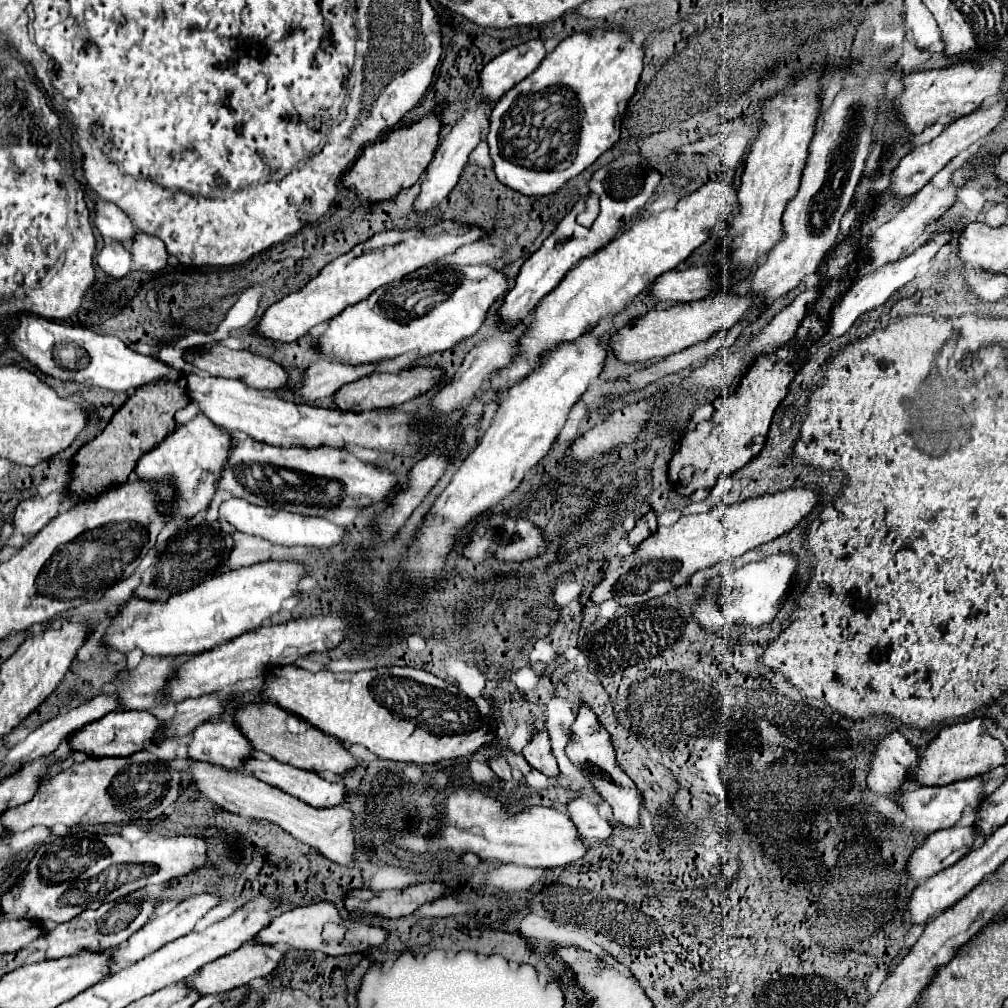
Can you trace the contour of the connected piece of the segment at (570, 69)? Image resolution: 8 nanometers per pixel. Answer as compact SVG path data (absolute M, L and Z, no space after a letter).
M596 30L594 36L568 36L550 54L546 54L546 58L544 54L542 40L530 40L526 44L514 46L484 66L478 84L482 102L498 102L492 108L488 132L494 172L504 186L524 196L550 196L558 192L568 180L576 178L582 170L594 164L600 154L618 142L620 120L626 110L626 102L636 90L642 72L644 50L642 46L630 44L630 38L618 30Z

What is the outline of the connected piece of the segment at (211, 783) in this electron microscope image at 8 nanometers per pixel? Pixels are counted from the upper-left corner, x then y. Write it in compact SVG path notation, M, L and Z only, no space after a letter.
M186 760L186 772L194 780L194 786L200 790L202 796L218 804L220 808L248 816L248 818L262 818L270 820L288 834L292 834L296 840L316 848L322 856L328 860L334 860L338 864L350 864L352 862L352 852L354 852L354 834L352 834L352 812L344 806L334 806L334 808L314 808L250 774L244 770L228 770L216 764L204 764L200 760Z

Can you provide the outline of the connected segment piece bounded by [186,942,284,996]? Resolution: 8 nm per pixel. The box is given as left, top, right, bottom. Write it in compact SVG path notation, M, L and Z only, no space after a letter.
M242 944L242 948L206 964L204 968L200 968L192 978L186 980L186 984L194 984L194 988L198 988L198 992L202 992L202 996L210 996L210 994L222 994L228 990L234 990L238 986L244 986L248 982L252 982L254 978L264 978L268 976L280 962L284 952L272 948L272 946L260 946L260 944Z

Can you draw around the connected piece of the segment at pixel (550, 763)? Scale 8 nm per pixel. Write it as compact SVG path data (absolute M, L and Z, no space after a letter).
M536 728L532 740L524 746L522 750L526 762L540 770L546 776L556 776L558 774L558 766L556 766L556 758L552 752L552 744L548 738L548 730L546 728Z

